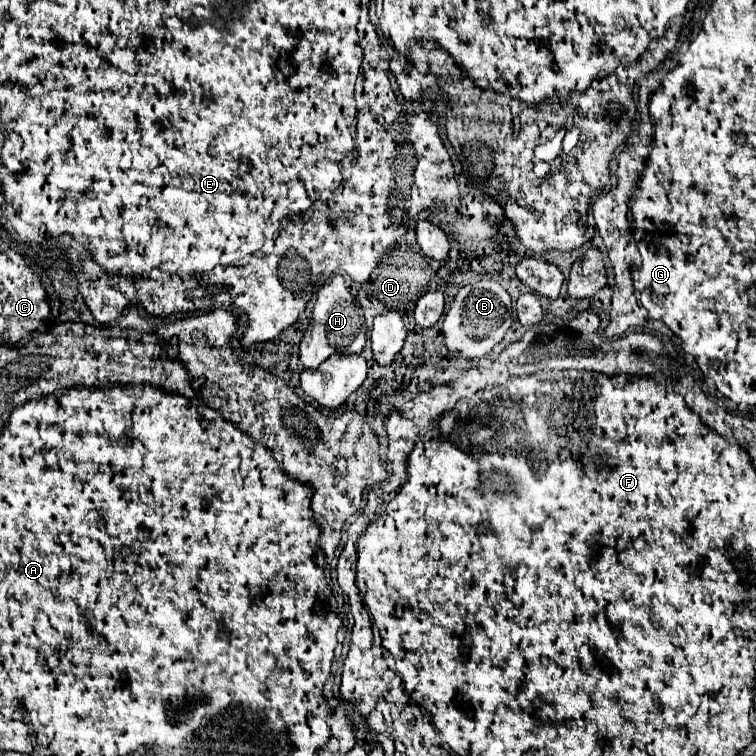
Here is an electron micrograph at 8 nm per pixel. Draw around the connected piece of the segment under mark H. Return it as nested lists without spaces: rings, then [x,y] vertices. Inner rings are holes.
[[[334,275],[328,283],[324,283],[318,291],[310,325],[300,341],[300,365],[304,369],[316,369],[322,361],[326,361],[330,355],[358,355],[362,353],[366,343],[366,321],[356,305],[356,299],[344,285],[342,275]]]

